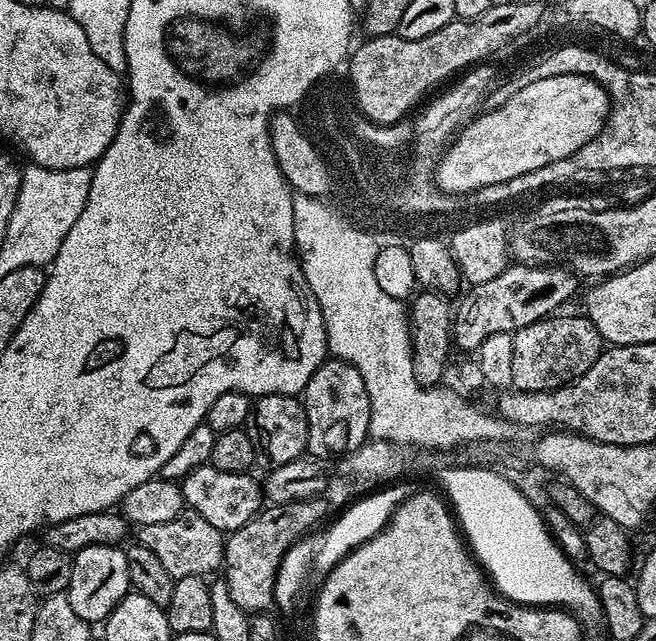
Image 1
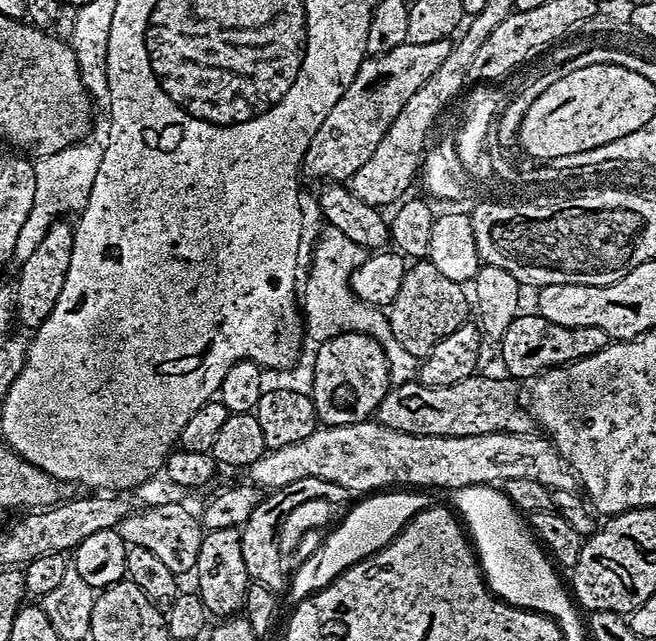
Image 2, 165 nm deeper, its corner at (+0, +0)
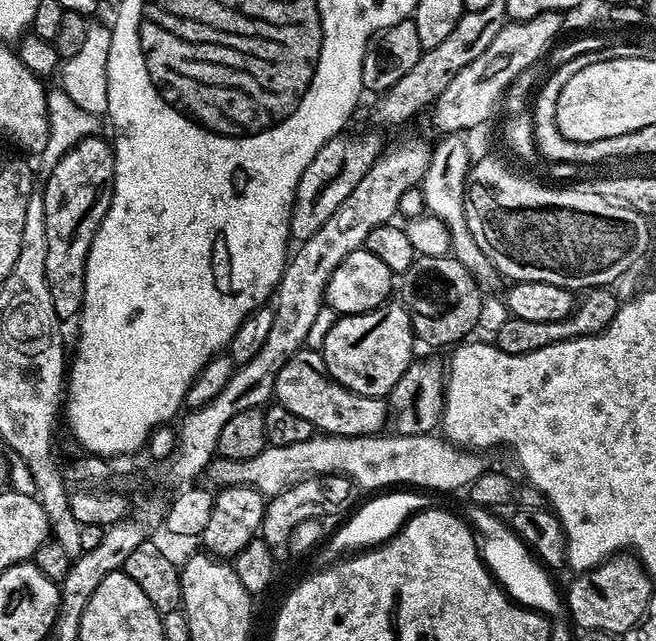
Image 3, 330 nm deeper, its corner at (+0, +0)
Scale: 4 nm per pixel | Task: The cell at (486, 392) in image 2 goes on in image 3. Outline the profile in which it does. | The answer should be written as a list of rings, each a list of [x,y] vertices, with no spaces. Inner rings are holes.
[[[319,351],[296,352],[290,362],[278,370],[274,400],[286,406],[286,410],[306,418],[306,422],[310,422],[317,433],[329,436],[374,436],[383,433],[390,420],[385,397],[358,394],[342,387],[328,373],[324,357]]]

